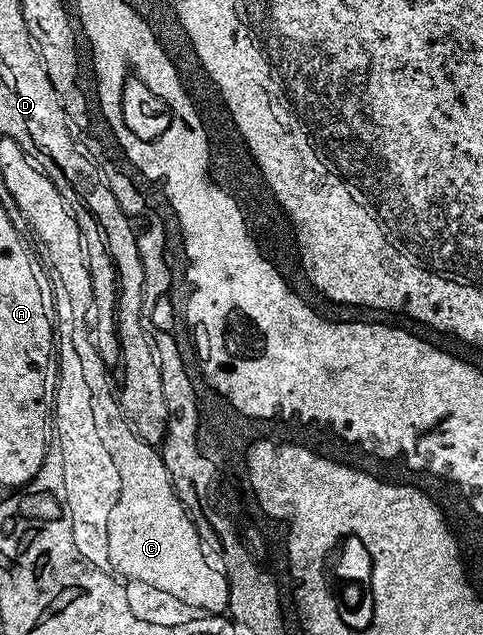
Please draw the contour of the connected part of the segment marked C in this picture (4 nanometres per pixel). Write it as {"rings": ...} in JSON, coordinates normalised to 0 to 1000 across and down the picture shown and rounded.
{"rings":[[[130,517],[118,523],[118,561],[130,570],[159,570],[161,591],[193,614],[197,669],[226,696],[248,746],[251,794],[228,817],[230,877],[255,901],[313,915],[329,926],[412,951],[431,967],[462,967],[474,957],[474,923],[451,893],[437,894],[412,852],[406,820],[369,791],[358,775],[331,707],[302,699],[255,658],[240,619],[222,594],[222,573],[188,537],[180,517]]]}

